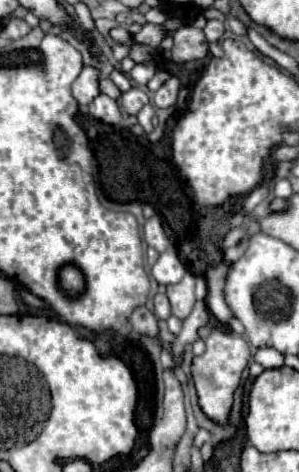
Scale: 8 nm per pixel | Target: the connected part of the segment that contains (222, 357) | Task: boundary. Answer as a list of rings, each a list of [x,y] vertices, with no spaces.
[[[214,329],[206,339],[206,351],[200,357],[194,357],[192,361],[192,377],[198,393],[198,401],[202,411],[214,419],[216,423],[226,423],[234,399],[234,391],[240,385],[242,371],[246,369],[250,359],[250,347],[248,343],[234,333],[226,333],[220,329]]]

